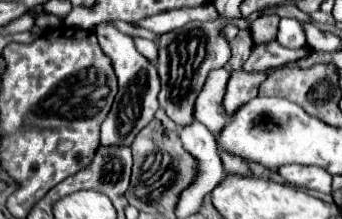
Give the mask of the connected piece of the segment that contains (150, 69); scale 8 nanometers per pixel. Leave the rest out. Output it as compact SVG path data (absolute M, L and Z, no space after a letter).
M109 22L99 24L95 28L95 34L97 34L101 50L111 58L115 74L119 78L117 98L113 102L111 112L107 114L107 120L101 126L101 144L105 144L105 146L107 144L131 144L133 138L143 130L143 126L147 126L153 120L153 114L159 108L157 94L161 90L161 84L159 84L157 68L155 68L153 62L149 62L143 54L137 52L131 36L121 34Z

